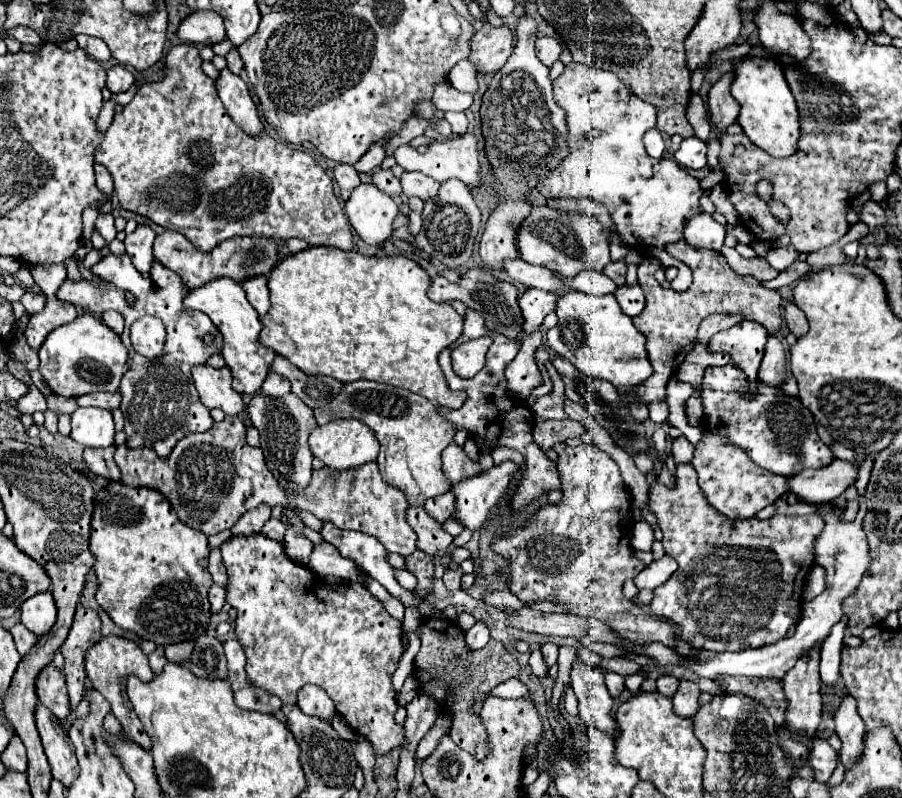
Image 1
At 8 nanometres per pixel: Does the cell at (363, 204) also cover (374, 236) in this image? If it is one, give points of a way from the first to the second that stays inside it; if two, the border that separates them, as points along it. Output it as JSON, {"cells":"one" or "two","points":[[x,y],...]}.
{"cells":"one","points":[[366,220]]}

